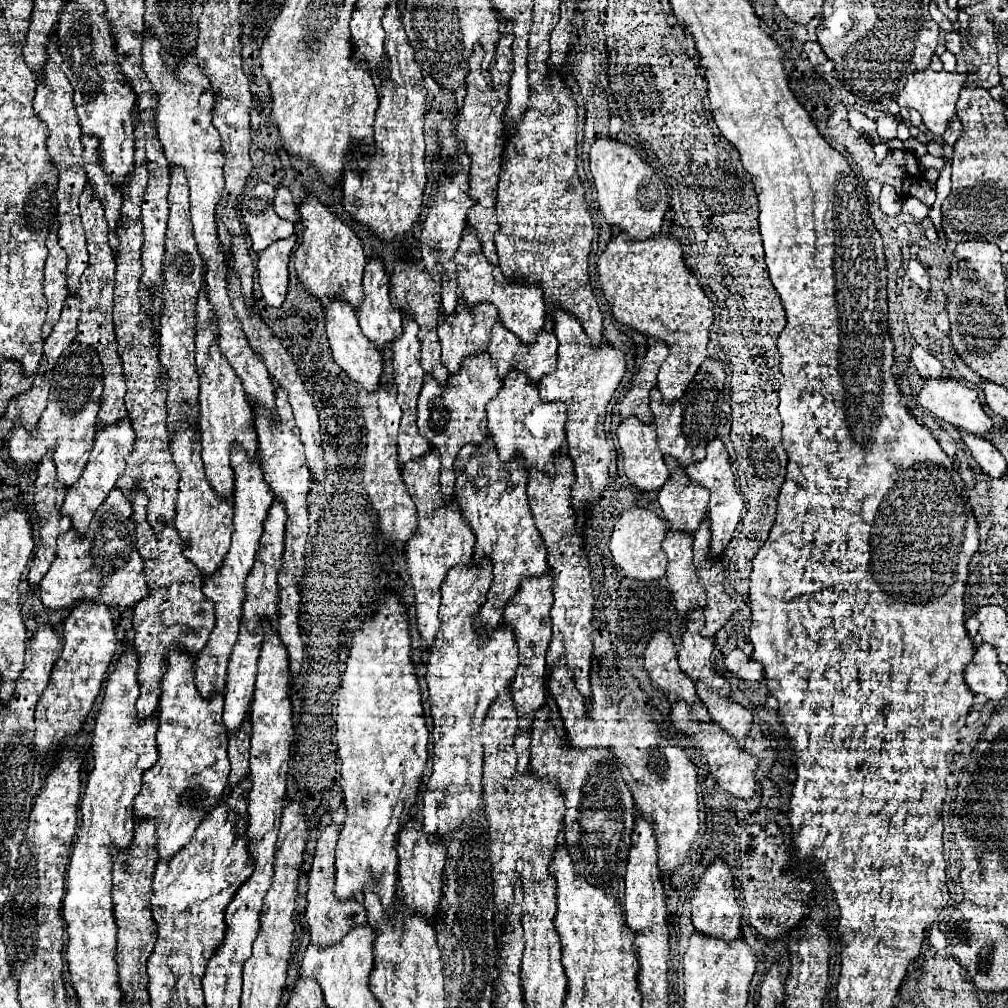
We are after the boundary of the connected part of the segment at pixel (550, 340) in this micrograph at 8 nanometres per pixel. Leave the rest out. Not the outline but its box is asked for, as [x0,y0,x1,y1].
[488,321,558,383]

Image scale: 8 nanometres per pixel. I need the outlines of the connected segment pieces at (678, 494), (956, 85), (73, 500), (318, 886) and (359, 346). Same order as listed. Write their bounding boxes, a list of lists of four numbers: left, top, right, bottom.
[[658,465,708,533],[898,67,968,135],[60,417,134,535],[306,823,366,947],[326,299,382,391]]

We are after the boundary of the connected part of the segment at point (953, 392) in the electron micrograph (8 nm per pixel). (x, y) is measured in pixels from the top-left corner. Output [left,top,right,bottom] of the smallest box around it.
[918,379,992,437]

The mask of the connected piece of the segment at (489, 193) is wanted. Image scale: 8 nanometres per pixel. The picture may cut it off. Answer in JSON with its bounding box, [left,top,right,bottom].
[456,22,514,265]

